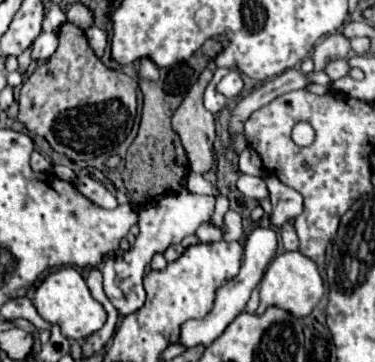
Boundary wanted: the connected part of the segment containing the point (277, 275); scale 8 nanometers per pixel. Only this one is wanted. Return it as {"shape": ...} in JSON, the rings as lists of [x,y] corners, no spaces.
{"shape":[[[294,250],[294,252],[276,254],[276,258],[266,268],[264,278],[258,288],[260,288],[260,306],[258,306],[256,314],[260,314],[264,308],[276,304],[278,308],[288,310],[294,316],[308,316],[324,294],[324,280],[318,272],[316,262],[310,260],[308,256],[304,256],[300,250]]]}

